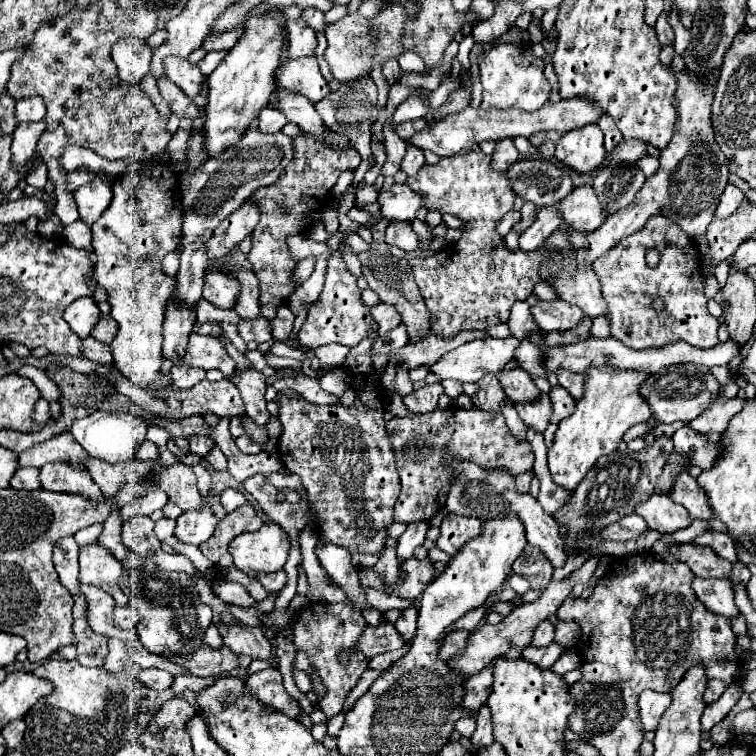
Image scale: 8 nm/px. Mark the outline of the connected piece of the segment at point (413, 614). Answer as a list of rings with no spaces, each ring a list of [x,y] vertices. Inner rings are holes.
[[[407,608],[403,610],[403,616],[395,622],[397,632],[401,632],[401,638],[405,638],[405,642],[409,642],[409,638],[413,638],[415,630],[417,630],[417,608]]]

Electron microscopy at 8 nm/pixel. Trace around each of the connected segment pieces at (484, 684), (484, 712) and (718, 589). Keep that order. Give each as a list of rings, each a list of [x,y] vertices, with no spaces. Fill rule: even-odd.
[[[489,666],[487,670],[481,670],[479,674],[475,674],[475,676],[471,676],[471,678],[467,678],[467,682],[465,682],[465,696],[463,696],[463,706],[475,716],[477,714],[477,710],[487,702],[487,698],[489,698],[489,686],[491,686],[491,682],[493,682],[493,676],[491,676],[491,670],[493,670],[493,666]]]
[[[483,706],[477,714],[477,728],[473,732],[473,736],[469,738],[473,744],[471,754],[479,754],[481,748],[487,748],[493,744],[493,724],[491,724],[491,710],[489,706]]]
[[[695,578],[693,590],[709,612],[721,614],[727,618],[735,618],[741,614],[733,602],[733,588],[729,586],[727,580],[713,580],[713,578],[699,580],[699,578]]]

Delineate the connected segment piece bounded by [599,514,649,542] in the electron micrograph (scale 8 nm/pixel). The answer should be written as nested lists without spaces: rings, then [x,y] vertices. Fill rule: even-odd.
[[[637,514],[625,516],[619,522],[603,528],[603,534],[599,534],[599,540],[629,540],[629,538],[637,538],[639,534],[645,534],[649,528],[645,526],[645,520],[639,518]]]

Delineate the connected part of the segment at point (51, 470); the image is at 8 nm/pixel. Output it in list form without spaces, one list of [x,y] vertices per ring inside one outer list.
[[[65,462],[45,464],[39,470],[39,482],[41,482],[41,488],[45,490],[81,494],[93,500],[95,504],[101,502],[101,496],[103,496],[99,486],[91,480],[89,472],[79,472],[71,464],[65,464]]]

